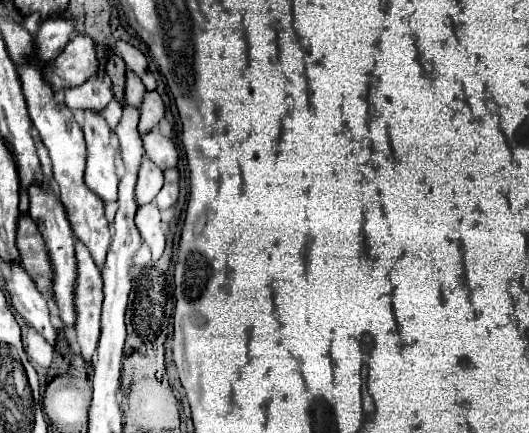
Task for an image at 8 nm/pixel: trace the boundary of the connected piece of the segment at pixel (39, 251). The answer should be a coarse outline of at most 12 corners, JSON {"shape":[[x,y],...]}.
{"shape":[[26,213],[18,219],[20,263],[38,289],[50,289],[46,245]]}

